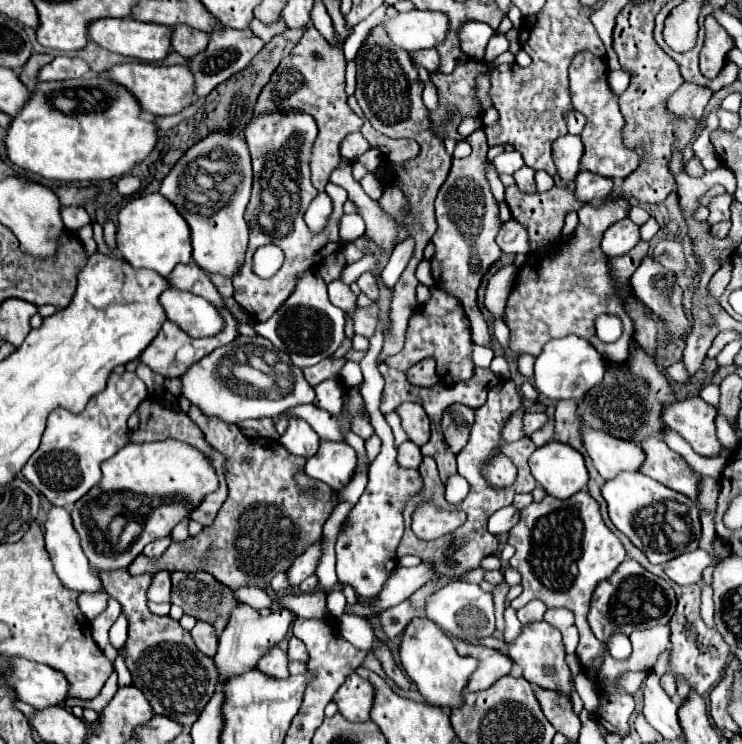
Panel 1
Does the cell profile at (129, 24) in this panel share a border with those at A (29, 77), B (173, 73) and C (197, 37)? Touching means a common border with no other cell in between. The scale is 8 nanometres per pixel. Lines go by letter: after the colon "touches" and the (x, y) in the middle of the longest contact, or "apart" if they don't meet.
A: apart
B: touches (144, 61)
C: touches (170, 39)

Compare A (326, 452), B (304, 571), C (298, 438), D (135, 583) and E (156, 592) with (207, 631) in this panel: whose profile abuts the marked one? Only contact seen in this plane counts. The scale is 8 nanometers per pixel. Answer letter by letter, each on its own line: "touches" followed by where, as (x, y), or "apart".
A: apart
B: apart
C: apart
D: touches (197, 646)
E: apart

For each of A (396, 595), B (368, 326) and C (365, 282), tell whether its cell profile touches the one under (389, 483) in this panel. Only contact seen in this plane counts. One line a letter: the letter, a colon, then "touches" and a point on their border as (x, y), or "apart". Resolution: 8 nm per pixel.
A: touches (383, 585)
B: touches (378, 320)
C: touches (378, 293)

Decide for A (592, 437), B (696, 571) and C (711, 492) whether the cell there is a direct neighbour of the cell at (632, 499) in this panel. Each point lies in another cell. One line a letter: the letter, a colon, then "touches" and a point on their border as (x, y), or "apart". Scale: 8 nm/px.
A: touches (620, 473)
B: touches (681, 553)
C: touches (698, 506)

